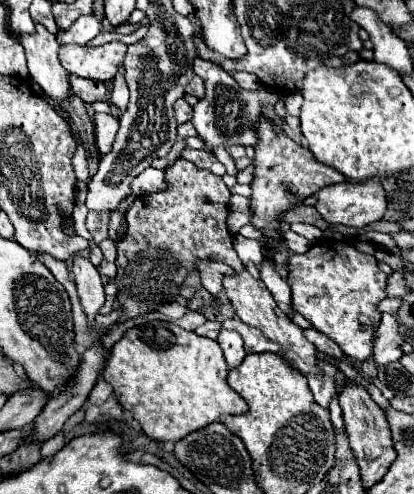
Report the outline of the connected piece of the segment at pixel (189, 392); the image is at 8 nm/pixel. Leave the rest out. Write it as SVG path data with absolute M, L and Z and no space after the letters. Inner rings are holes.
M151 321L151 323L143 323L143 325L137 325L137 327L129 329L129 331L111 347L111 353L109 353L107 363L105 363L105 369L103 369L103 377L105 377L105 381L113 387L113 395L115 395L115 399L119 401L119 405L121 405L125 411L131 411L133 417L141 423L141 429L145 431L145 435L151 437L151 439L155 439L155 441L177 441L177 439L183 439L185 435L189 435L189 433L205 427L207 423L219 421L221 415L241 415L241 413L245 413L245 411L247 411L247 403L227 385L227 381L225 381L225 379L227 379L227 373L229 373L229 367L227 367L227 363L225 363L225 359L223 359L223 351L221 351L221 347L219 347L217 341L213 341L213 339L209 339L209 337L201 337L201 335L197 335L197 333L193 333L193 331L185 331L185 329L181 329L181 327L177 327L175 323L169 323L169 321Z

